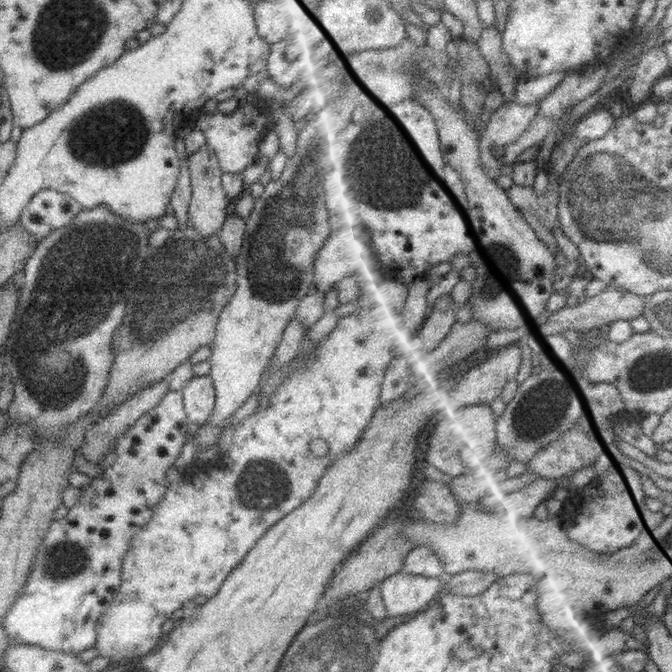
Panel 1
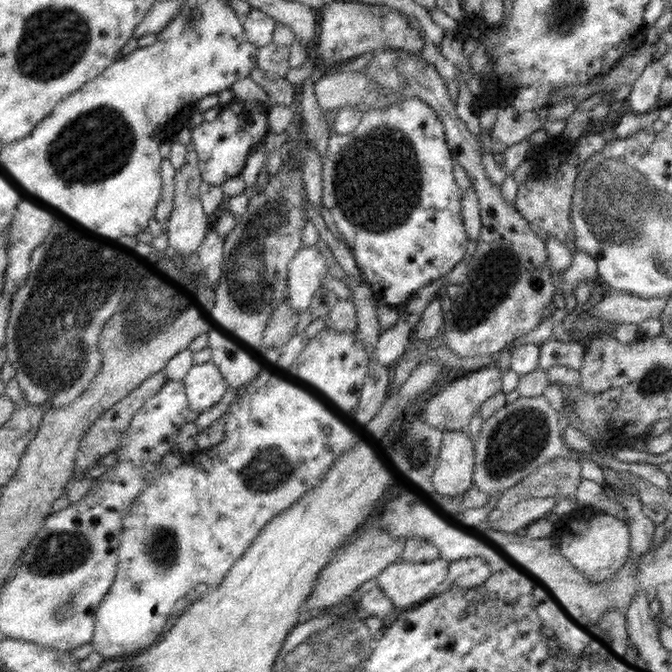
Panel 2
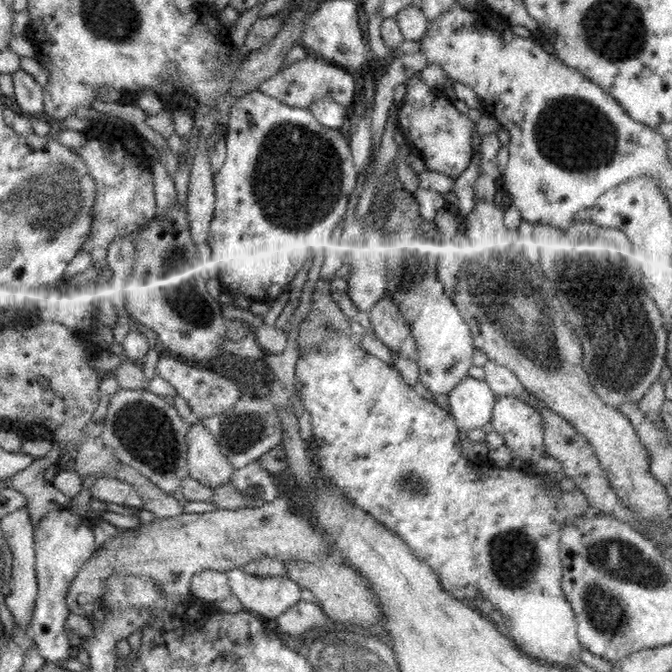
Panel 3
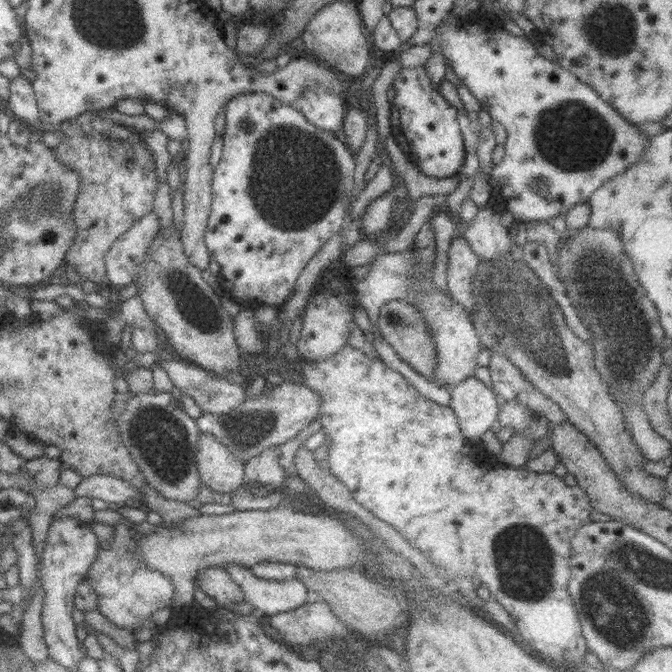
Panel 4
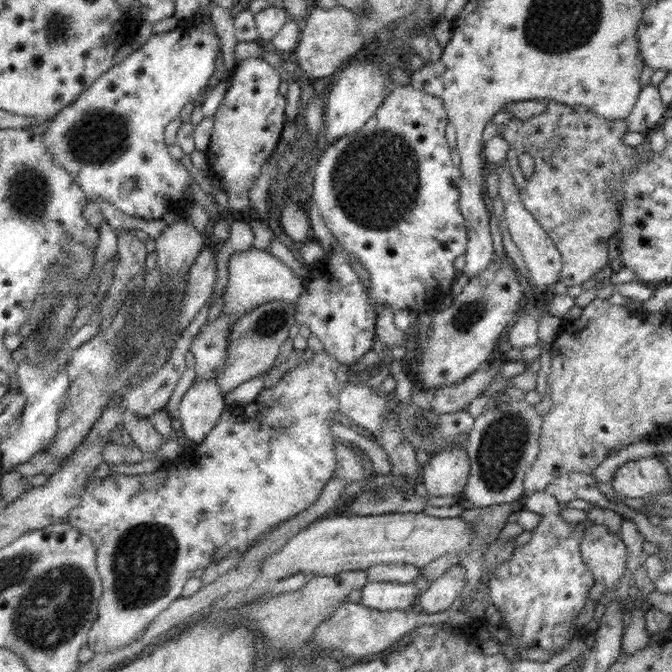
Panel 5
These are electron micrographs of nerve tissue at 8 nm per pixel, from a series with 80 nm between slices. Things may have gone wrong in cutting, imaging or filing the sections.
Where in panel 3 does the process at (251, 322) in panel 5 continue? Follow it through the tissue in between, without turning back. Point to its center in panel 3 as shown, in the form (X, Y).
(385, 322)

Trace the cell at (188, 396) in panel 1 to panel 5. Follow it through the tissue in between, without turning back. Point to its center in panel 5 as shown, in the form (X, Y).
(201, 409)

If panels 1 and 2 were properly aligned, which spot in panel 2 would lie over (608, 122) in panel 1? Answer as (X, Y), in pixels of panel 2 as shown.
(615, 125)

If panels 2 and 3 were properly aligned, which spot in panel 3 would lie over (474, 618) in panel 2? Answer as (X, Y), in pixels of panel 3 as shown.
(200, 628)

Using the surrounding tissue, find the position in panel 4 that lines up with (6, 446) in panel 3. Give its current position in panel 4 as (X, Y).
(11, 446)

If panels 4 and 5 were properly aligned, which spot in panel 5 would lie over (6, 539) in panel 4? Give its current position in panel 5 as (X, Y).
(665, 539)

